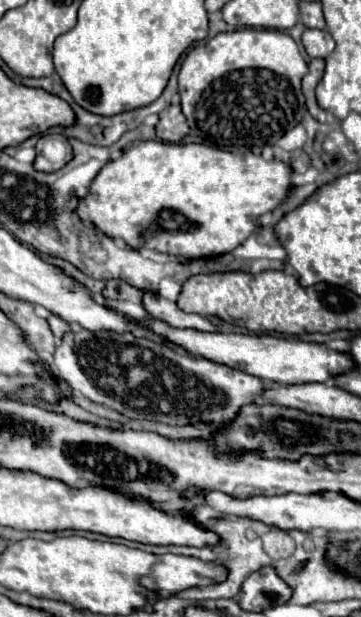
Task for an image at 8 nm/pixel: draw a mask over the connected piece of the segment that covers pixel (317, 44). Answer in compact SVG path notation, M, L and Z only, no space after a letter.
M306 28L302 34L304 50L310 58L326 58L334 50L334 40L328 30L310 30Z

